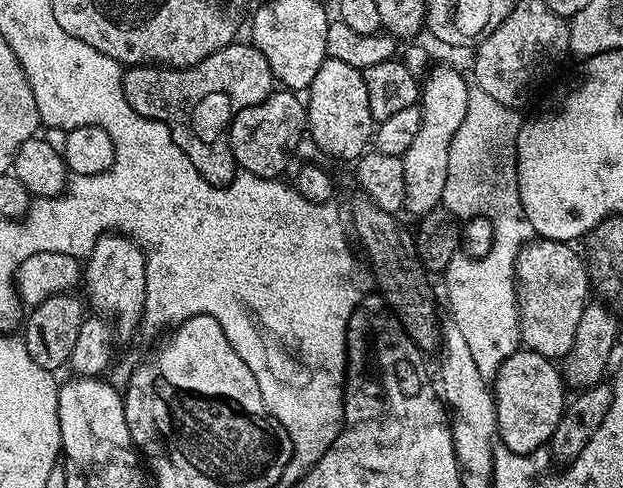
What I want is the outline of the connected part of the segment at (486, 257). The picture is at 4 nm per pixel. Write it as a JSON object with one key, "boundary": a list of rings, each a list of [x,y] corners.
{"boundary":[[[503,220],[494,226],[494,239],[486,254],[470,257],[459,252],[446,265],[444,271],[446,294],[450,297],[450,310],[454,313],[451,314],[452,321],[458,325],[460,332],[464,332],[464,340],[468,340],[468,352],[472,352],[472,360],[476,360],[476,368],[480,370],[480,376],[487,380],[493,380],[502,367],[503,360],[515,354],[520,348],[521,332],[518,327],[514,266],[517,263],[517,254],[527,242],[531,241],[531,238],[532,231],[525,220]]]}

